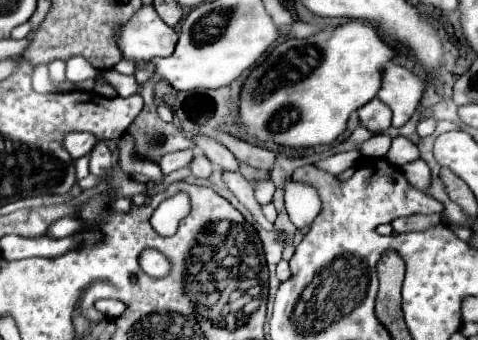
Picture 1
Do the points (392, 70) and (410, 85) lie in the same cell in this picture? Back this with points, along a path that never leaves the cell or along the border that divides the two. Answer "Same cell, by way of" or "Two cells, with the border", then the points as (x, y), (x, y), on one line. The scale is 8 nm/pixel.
Same cell, by way of (398, 83)

